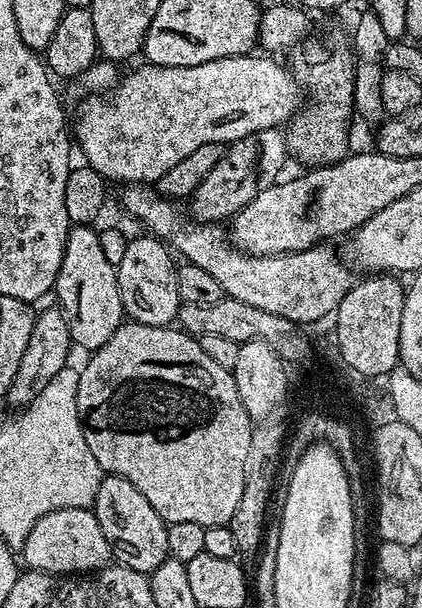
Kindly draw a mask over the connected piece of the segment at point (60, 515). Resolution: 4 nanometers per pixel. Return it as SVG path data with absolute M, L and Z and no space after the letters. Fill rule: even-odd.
M63 508L59 512L47 512L47 516L39 519L35 528L31 528L31 536L27 536L25 541L23 557L28 569L58 576L80 576L110 565L111 551L107 536L103 536L103 528L99 528L99 520L93 515L92 509Z

